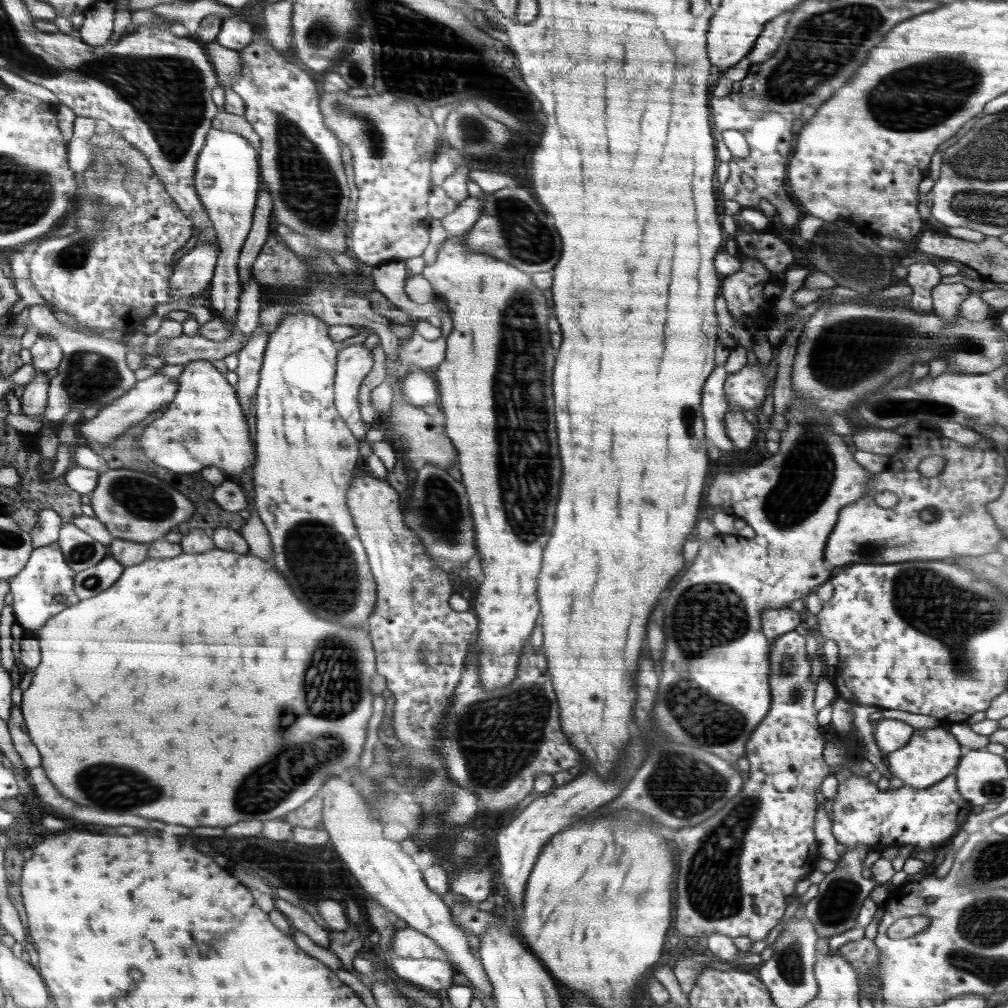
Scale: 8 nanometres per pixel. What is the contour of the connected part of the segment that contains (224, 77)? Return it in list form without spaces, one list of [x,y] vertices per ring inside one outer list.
[[[217,40],[203,43],[208,48],[208,54],[210,54],[219,74],[220,84],[224,88],[232,87],[232,79],[238,79],[238,73],[242,67],[240,54],[238,51],[222,46]]]

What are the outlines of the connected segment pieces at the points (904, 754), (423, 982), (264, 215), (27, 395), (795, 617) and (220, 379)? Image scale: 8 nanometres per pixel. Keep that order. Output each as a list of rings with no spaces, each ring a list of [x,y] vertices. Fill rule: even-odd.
[[[942,728],[916,730],[916,738],[912,738],[912,744],[905,744],[899,751],[892,752],[884,759],[891,774],[900,778],[903,786],[926,790],[936,783],[942,782],[950,775],[954,766],[959,766],[960,744],[956,742],[952,733],[942,730]]]
[[[428,957],[392,958],[392,967],[397,977],[404,978],[426,989],[440,990],[451,987],[454,968],[444,959]]]
[[[260,184],[264,190],[260,192],[259,203],[256,204],[255,224],[252,227],[251,234],[248,235],[247,243],[244,244],[243,254],[240,255],[238,262],[238,274],[240,274],[240,281],[244,283],[249,282],[253,277],[251,274],[252,264],[262,246],[269,237],[271,226],[273,224],[272,217],[272,200],[270,199],[270,192],[266,184]]]
[[[36,366],[35,368],[38,375],[25,387],[24,394],[21,398],[24,405],[22,414],[32,416],[41,415],[44,417],[46,416],[46,409],[48,409],[48,403],[50,402],[53,378],[48,376],[48,371],[38,369]]]
[[[784,607],[783,609],[770,608],[761,615],[762,633],[768,640],[770,648],[782,634],[800,629],[801,618],[798,612]]]
[[[208,360],[188,364],[180,377],[180,392],[168,405],[168,411],[144,429],[142,448],[146,456],[174,472],[192,474],[216,467],[224,470],[235,482],[240,482],[238,476],[246,470],[252,472],[250,468],[256,462],[258,451],[250,438],[250,426],[236,390],[226,374]],[[192,432],[197,432],[196,441],[184,442],[184,436],[190,436]]]

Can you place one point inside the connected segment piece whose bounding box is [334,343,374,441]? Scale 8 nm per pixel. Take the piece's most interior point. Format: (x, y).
(355, 362)

